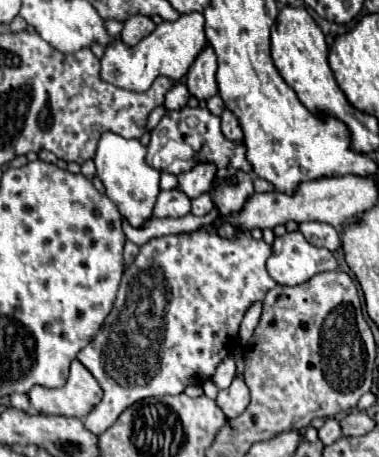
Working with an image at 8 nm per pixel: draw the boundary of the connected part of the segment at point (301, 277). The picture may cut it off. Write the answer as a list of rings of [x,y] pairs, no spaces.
[[[287,232],[275,238],[267,272],[277,284],[297,286],[327,270],[337,270],[335,256],[327,248],[311,246],[301,232]]]

